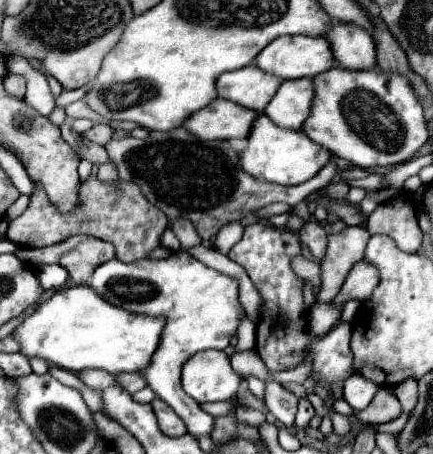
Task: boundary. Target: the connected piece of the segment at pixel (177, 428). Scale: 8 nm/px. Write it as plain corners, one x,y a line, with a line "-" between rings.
153,400
151,406
153,406
153,412
155,412
155,416
157,416
159,428
161,428
167,436
183,436
183,434
187,432
183,420
181,420
163,400

